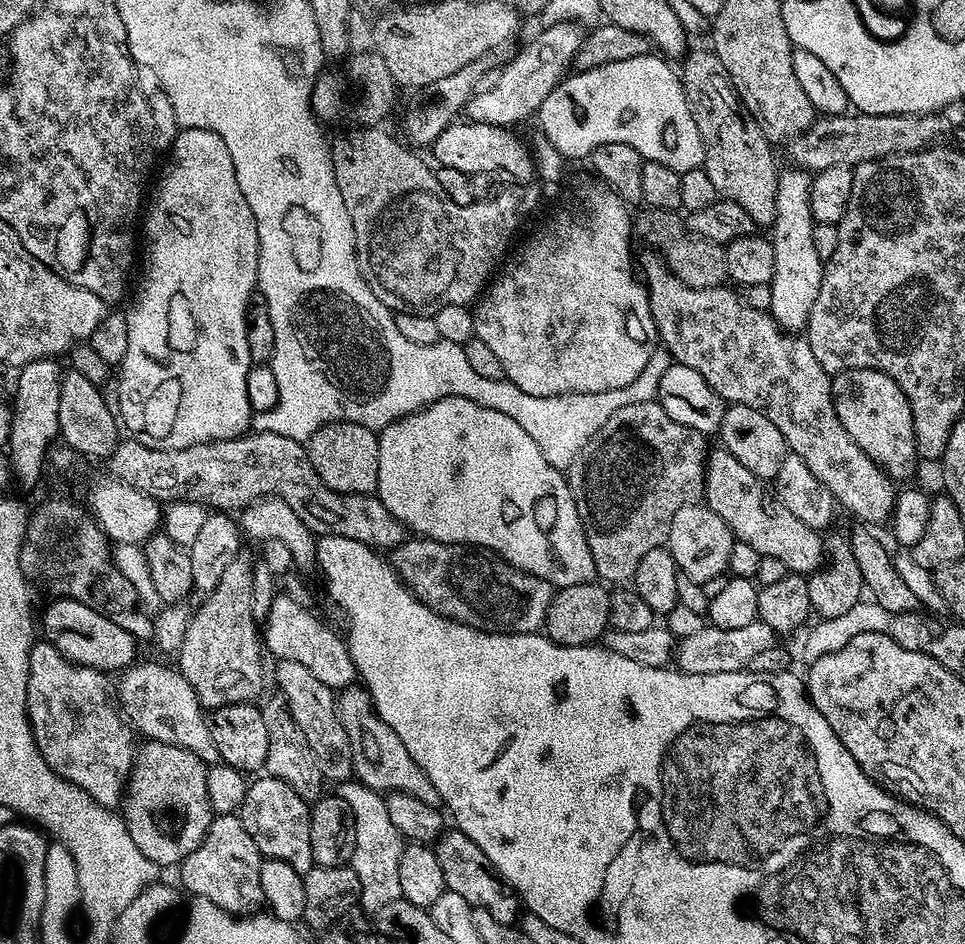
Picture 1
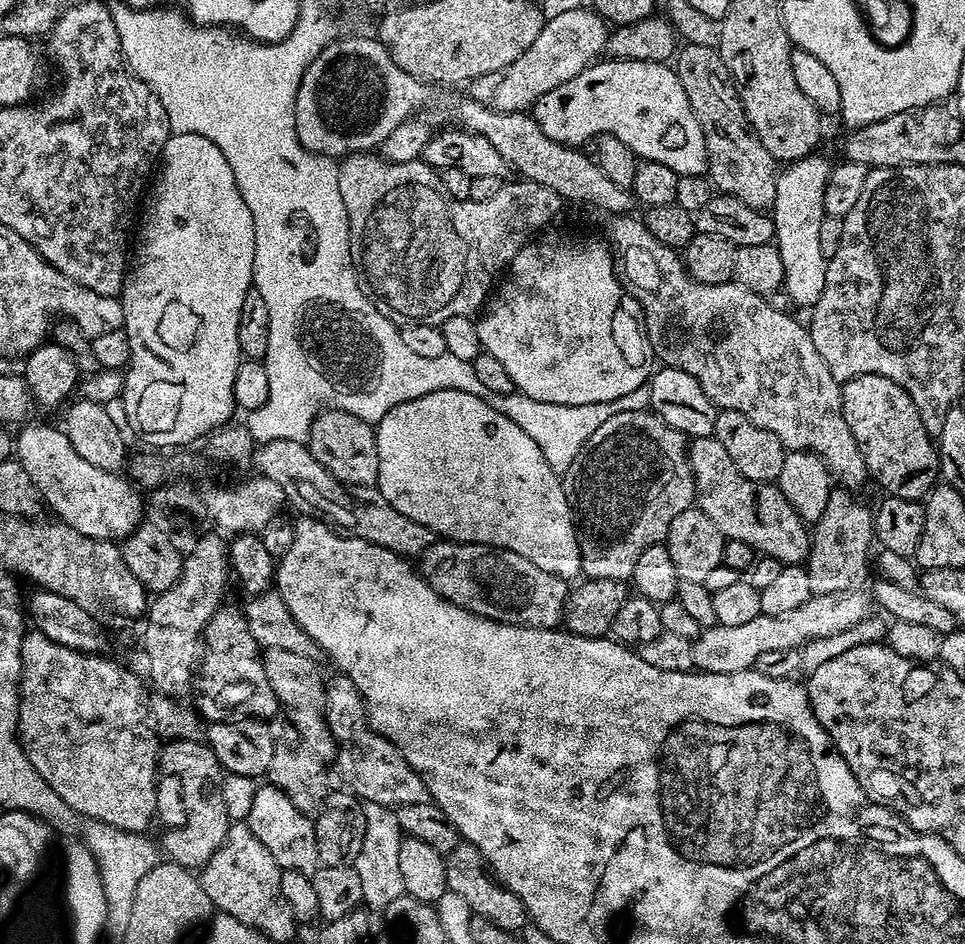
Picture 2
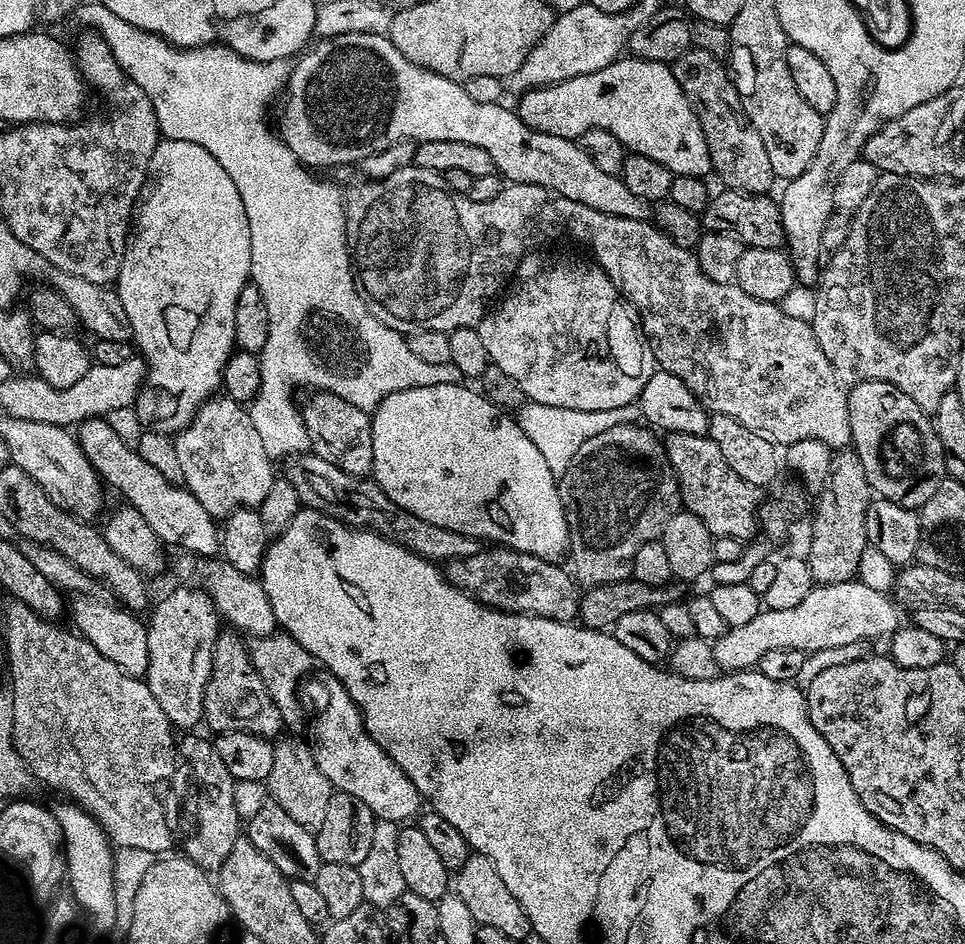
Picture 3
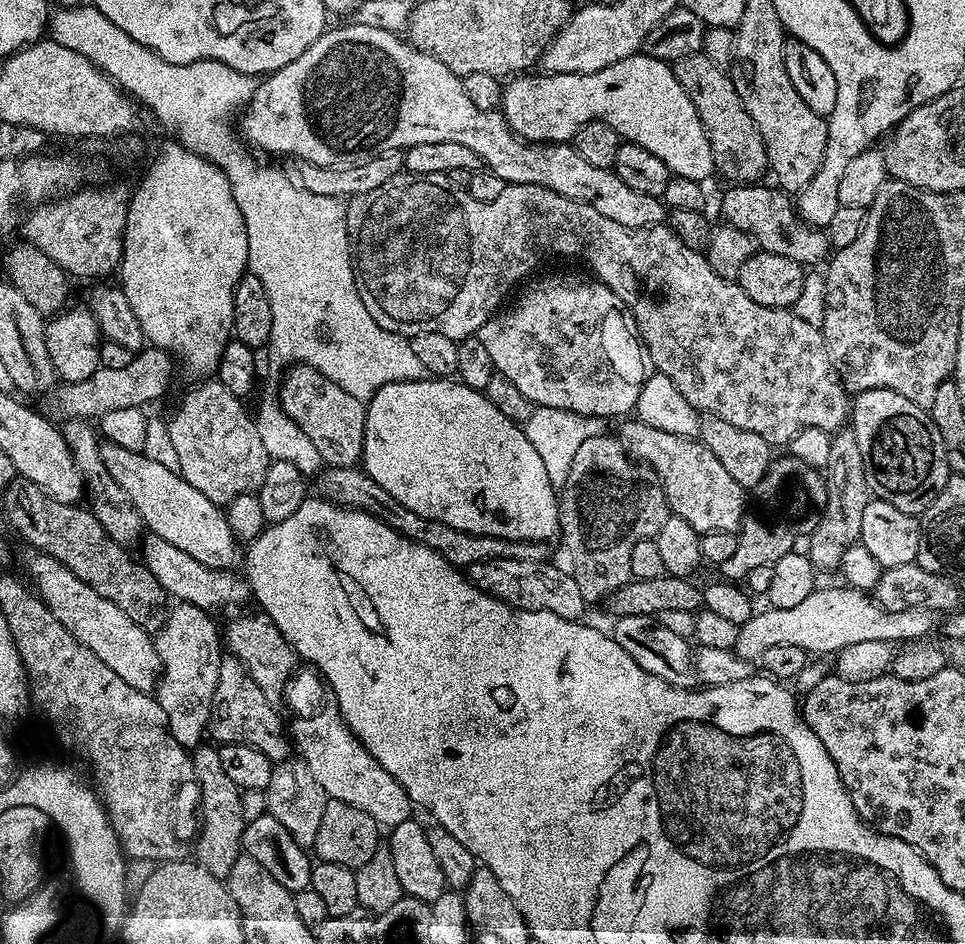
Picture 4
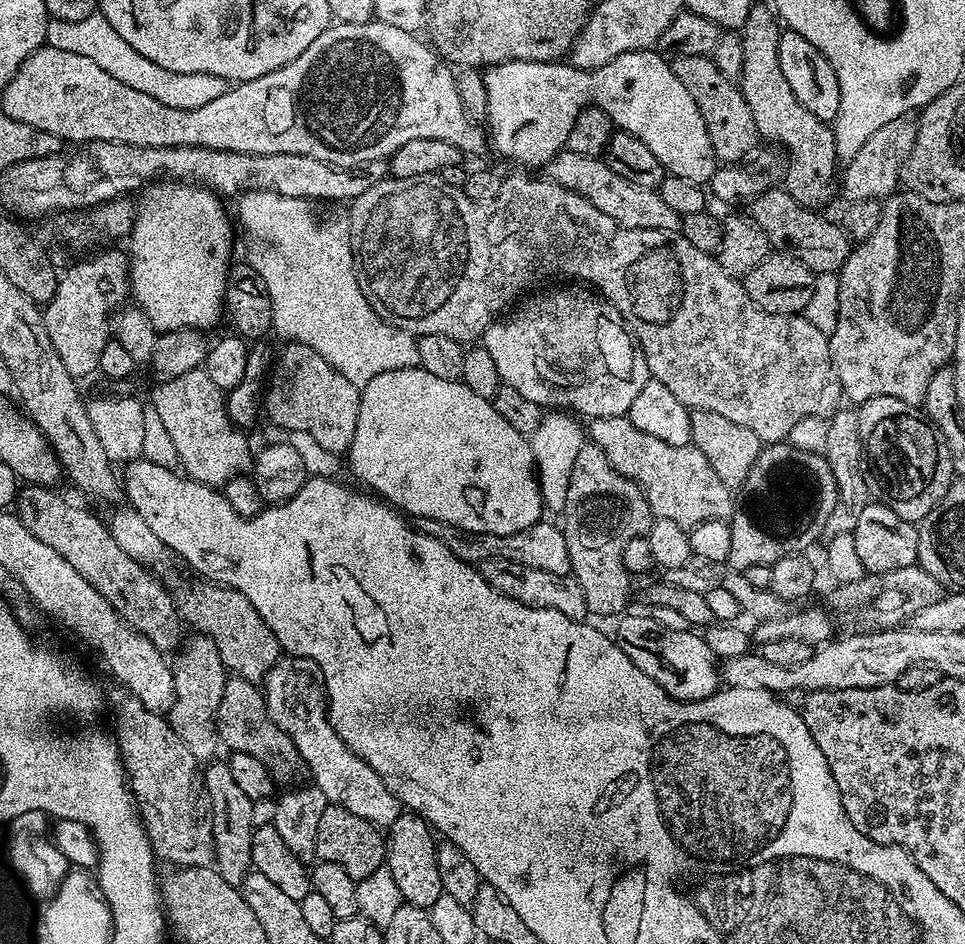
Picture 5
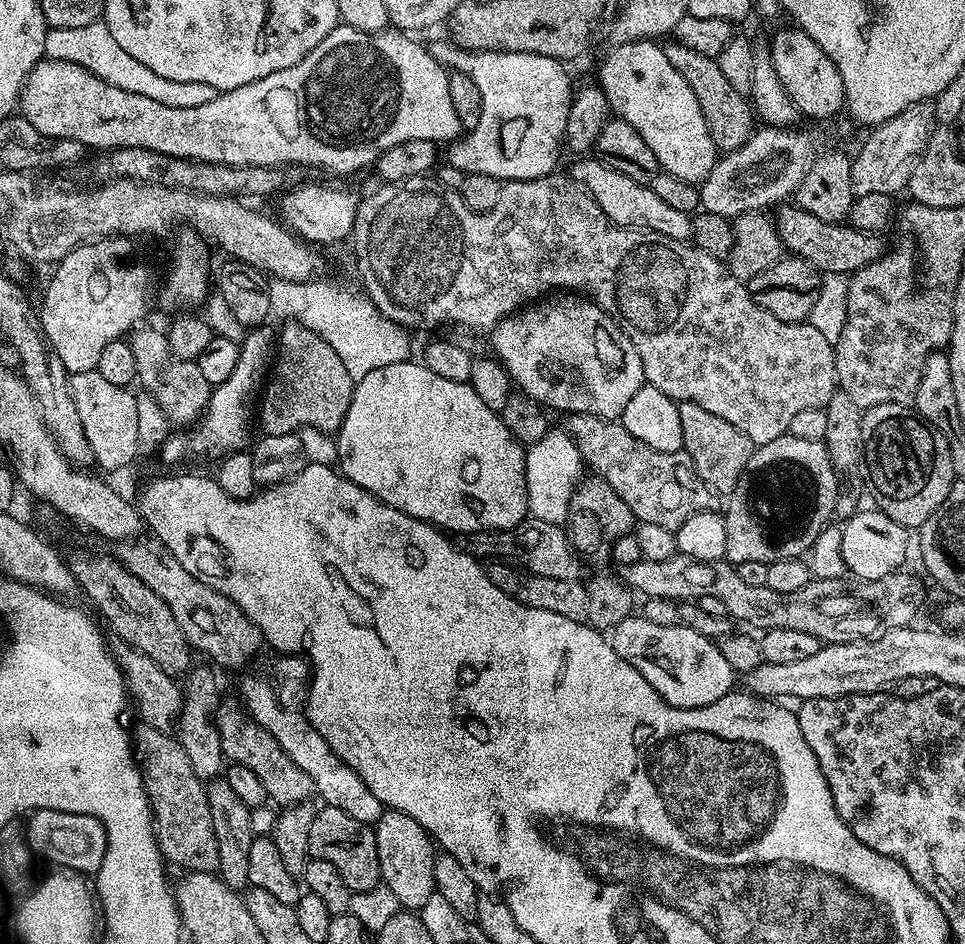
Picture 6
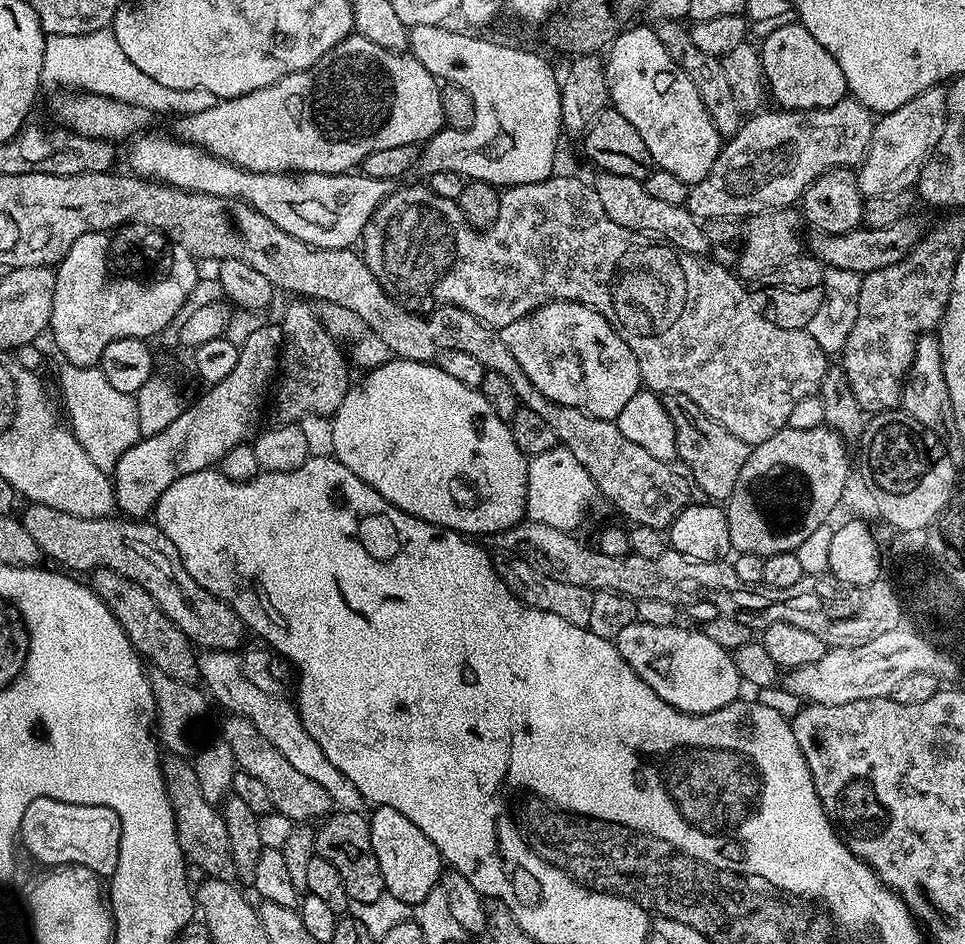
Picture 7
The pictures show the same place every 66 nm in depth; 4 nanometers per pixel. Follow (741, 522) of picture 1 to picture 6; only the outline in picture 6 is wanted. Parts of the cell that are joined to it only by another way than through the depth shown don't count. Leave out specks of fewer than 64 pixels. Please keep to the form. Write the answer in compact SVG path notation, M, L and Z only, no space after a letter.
M585 412L571 413L565 420L568 421L562 424L563 431L568 433L574 446L578 446L580 459L595 475L601 476L612 487L614 494L618 494L618 498L622 498L626 506L630 506L633 517L640 524L666 526L675 530L682 526L682 522L686 522L686 518L699 512L713 511L712 489L706 487L700 480L700 475L691 463L680 464L680 458L682 460L680 452L663 452L646 446L646 442L638 442L638 438L634 438L634 434L630 434L630 430L626 430L623 424L616 420L603 420L601 416L591 416Z

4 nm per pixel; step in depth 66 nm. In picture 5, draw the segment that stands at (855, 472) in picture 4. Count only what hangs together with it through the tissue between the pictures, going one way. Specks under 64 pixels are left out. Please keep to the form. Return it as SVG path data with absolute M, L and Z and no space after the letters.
M844 406L827 417L826 446L823 450L825 462L830 466L836 483L836 501L834 510L830 510L830 518L826 518L824 532L835 534L837 532L850 532L858 526L858 514L866 510L870 503L870 480L860 467L865 467L864 447L860 437L860 414L851 407Z

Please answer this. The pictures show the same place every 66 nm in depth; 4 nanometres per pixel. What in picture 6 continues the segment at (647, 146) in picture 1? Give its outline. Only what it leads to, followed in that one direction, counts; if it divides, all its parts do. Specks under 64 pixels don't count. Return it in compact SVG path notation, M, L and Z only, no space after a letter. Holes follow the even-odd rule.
M437 39L435 43L430 48L432 55L449 69L467 74L474 86L478 86L478 94L482 94L482 119L478 121L478 126L447 145L446 163L464 173L490 174L490 178L501 182L553 175L557 171L556 155L560 148L562 152L566 114L570 110L574 91L567 78L548 76L550 61L547 56L525 52L473 52L447 39ZM635 40L629 44L616 44L613 52L604 60L600 68L598 83L608 99L609 109L619 119L630 122L638 134L654 150L654 158L658 158L661 169L677 178L686 178L686 182L699 186L703 180L714 170L718 153L714 142L710 138L710 130L706 126L706 118L702 114L702 106L698 106L698 98L694 98L694 90L670 66L670 58L666 58L663 47L656 40Z

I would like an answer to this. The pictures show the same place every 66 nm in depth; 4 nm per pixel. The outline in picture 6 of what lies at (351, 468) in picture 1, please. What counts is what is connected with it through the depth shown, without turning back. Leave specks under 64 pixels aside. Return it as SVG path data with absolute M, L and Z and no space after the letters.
M288 322L278 332L278 351L274 356L274 363L270 369L270 379L262 389L258 401L258 428L263 435L299 433L300 428L313 428L316 432L335 434L340 431L342 422L346 418L346 410L350 410L350 398L354 381L350 370L342 366L342 358L330 350L314 330L306 330L306 326L295 322Z

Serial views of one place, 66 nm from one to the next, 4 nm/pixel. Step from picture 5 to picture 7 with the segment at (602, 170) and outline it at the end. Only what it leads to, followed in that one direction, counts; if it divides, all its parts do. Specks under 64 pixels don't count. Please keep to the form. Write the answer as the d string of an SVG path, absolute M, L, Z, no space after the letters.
M600 172L597 177L597 180L594 180L594 187L598 198L602 201L602 210L606 210L606 214L610 214L610 218L614 218L618 226L635 232L647 232L649 236L681 248L683 252L704 254L709 251L708 239L701 221L691 216L687 207L653 198L646 191L643 180L622 178L622 174L609 172Z

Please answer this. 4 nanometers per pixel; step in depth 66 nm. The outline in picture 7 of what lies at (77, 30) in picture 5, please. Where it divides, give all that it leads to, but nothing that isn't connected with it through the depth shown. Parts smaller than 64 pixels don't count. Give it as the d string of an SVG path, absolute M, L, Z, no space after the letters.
M111 30L77 36L74 34L48 36L44 41L40 78L45 85L61 84L64 90L93 92L106 98L142 106L153 114L159 112L187 114L200 112L206 107L206 94L201 88L178 90L174 86L162 86L162 82L154 82L150 74L142 74L142 70L138 70L138 66L134 66L134 62L126 58L122 46L118 46L118 38L114 38Z

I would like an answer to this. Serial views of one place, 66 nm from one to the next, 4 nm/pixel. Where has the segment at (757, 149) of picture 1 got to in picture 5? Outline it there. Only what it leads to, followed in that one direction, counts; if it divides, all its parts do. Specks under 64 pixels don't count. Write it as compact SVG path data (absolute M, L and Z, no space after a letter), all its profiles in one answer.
M673 55L670 63L674 78L686 86L690 98L694 98L694 106L698 106L698 114L702 114L702 122L706 122L706 134L710 134L717 161L727 166L739 164L753 155L758 148L754 114L750 114L750 106L746 106L746 98L740 93L739 83L726 78L726 74L714 66L711 56Z

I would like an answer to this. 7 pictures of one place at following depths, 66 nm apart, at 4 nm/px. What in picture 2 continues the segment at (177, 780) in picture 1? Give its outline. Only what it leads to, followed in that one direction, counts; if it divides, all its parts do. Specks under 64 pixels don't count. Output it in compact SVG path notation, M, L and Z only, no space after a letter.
M169 740L161 747L158 766L163 773L166 771L172 776L184 778L181 780L180 786L184 790L184 804L188 807L188 817L184 820L184 826L165 834L164 848L162 844L163 855L165 852L168 855L165 857L171 863L180 864L189 870L199 869L205 861L212 857L214 850L222 844L230 823L226 814L226 806L222 806L222 792L220 790L222 769L220 763L214 750L209 748L207 743L200 740Z

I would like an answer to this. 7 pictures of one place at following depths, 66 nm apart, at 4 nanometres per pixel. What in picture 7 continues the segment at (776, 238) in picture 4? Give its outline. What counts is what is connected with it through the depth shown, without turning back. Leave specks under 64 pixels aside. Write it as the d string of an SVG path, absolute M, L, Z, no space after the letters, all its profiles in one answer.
M909 214L902 217L894 226L885 228L856 228L846 234L826 234L813 231L812 237L807 237L806 248L821 264L838 270L850 270L859 274L867 274L874 270L886 270L886 266L894 266L902 262L916 249L916 244L930 227L930 220L924 216Z

